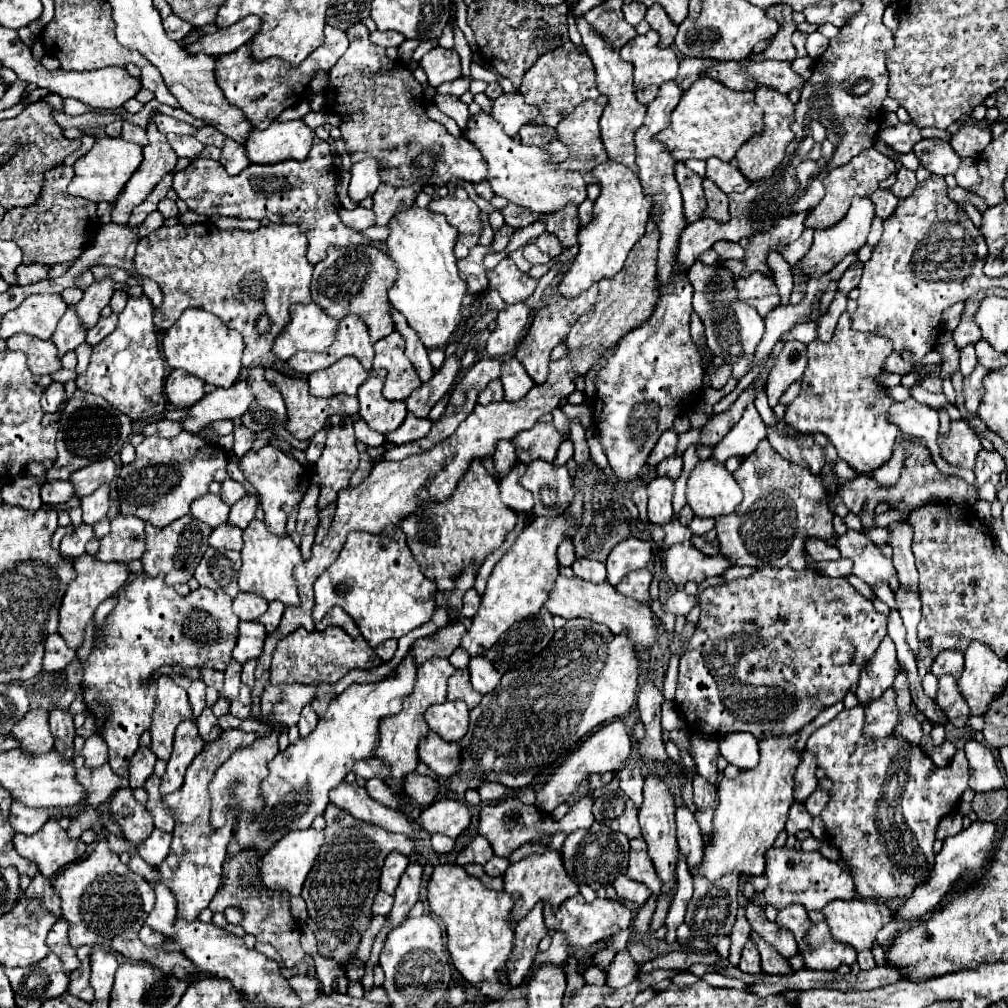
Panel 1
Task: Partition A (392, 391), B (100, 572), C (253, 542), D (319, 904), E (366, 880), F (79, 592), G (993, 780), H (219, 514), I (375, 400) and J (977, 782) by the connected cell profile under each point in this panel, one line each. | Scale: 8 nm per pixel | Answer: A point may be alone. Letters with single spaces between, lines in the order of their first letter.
A
B F
C
D E
G J
H
I

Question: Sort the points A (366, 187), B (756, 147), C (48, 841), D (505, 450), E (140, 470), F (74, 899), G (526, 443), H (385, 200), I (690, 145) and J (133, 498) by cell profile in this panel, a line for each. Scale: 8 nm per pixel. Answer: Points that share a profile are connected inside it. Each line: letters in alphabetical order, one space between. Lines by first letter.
A
B
C
D
E J
F
G
H
I

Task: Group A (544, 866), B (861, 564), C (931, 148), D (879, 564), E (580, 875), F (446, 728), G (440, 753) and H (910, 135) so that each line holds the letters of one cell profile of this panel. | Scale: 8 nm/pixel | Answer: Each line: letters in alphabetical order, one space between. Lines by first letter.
A
B D
C
E
F
G
H

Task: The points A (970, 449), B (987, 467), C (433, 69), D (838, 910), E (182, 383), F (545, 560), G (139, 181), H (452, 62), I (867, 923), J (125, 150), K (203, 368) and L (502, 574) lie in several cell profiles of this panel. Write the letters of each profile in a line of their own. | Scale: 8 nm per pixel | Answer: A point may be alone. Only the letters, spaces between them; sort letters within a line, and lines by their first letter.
A
B
C H
D I
E
F L
G
J
K

